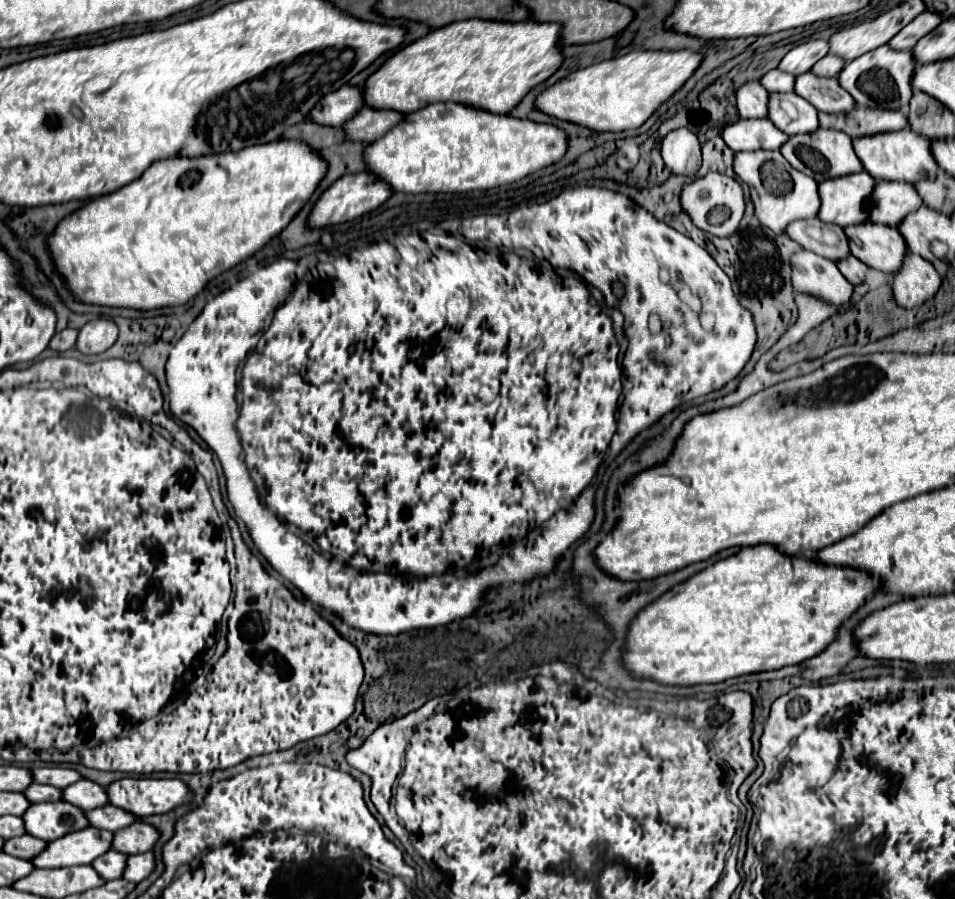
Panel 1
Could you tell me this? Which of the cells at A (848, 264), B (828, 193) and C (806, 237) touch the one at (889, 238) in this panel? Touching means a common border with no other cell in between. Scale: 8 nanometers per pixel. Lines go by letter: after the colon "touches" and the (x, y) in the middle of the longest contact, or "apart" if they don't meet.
A: touches (862, 261)
B: touches (856, 224)
C: touches (848, 241)

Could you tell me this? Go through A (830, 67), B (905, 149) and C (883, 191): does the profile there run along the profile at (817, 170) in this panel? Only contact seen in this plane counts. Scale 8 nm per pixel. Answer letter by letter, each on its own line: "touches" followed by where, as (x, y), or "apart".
A: apart
B: touches (857, 155)
C: apart

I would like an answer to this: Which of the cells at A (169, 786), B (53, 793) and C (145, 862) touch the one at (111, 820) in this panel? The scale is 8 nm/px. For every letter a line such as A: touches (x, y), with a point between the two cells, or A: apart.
A: touches (125, 810)
B: apart
C: apart

